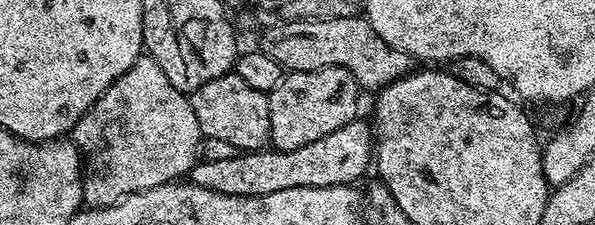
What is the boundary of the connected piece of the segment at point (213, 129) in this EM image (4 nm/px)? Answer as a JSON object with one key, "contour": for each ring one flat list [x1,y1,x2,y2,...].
{"contour":[[234,73,214,77,214,81,206,81,206,85,191,92,190,98,194,117,198,117,200,133,204,139,218,137,218,141,226,141,242,153,259,151,269,146,270,105,268,96,265,92,246,85,242,77]]}

